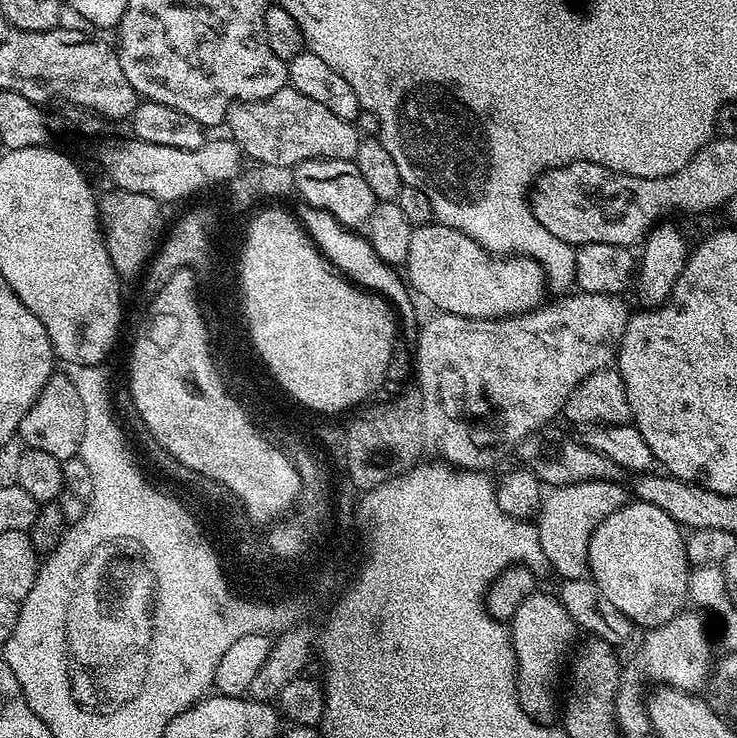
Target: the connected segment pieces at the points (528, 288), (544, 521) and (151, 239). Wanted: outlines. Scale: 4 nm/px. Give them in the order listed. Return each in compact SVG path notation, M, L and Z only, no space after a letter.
M439 222L413 227L407 268L407 283L441 313L499 318L531 312L546 300L544 267L537 260L519 254L497 258L466 234Z
M587 480L553 487L549 491L552 493L543 497L536 529L548 559L548 568L556 571L561 581L582 580L589 575L588 555L592 536L603 520L629 503L630 492L625 485L624 488L616 480Z
M120 188L109 191L101 191L96 201L96 208L100 211L100 230L104 234L104 245L110 254L116 275L121 281L128 282L149 267L161 243L162 229L165 227L164 220L160 217L162 204L144 193L128 193Z

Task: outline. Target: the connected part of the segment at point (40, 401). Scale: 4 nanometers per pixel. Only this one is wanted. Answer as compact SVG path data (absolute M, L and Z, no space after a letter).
M53 374L38 394L34 406L26 410L26 418L22 418L18 436L25 440L23 443L27 447L42 450L45 454L54 454L54 458L63 462L73 459L79 453L85 430L86 410L78 395L75 379L71 375Z

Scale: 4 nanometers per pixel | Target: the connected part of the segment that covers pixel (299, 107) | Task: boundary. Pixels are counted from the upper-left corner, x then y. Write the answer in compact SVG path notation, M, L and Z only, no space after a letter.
M290 86L279 88L264 100L237 100L228 107L226 128L229 128L231 139L239 145L241 153L257 165L269 164L291 169L304 160L352 160L360 145L361 133L356 133L355 123L338 118L326 110L314 98L306 98L306 94L298 94Z

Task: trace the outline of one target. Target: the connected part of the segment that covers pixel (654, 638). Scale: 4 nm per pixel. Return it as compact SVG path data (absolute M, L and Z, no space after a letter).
M682 610L678 615L662 626L647 629L638 650L638 656L646 664L646 670L652 672L652 682L663 687L680 691L696 692L703 683L707 683L712 666L712 642L709 631L698 624L701 613Z

